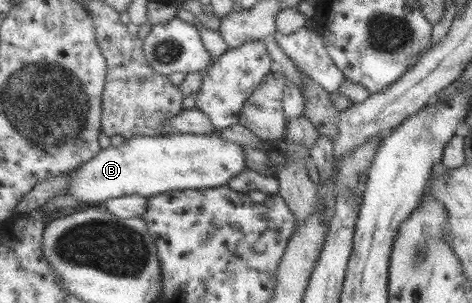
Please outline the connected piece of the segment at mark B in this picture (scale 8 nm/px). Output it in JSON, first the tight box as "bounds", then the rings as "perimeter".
{"bounds":[65,131,246,207],"perimeter":[[[216,131],[212,134],[178,134],[140,136],[125,139],[118,147],[108,145],[80,168],[67,174],[67,187],[65,194],[72,196],[81,206],[96,207],[109,198],[130,196],[136,194],[142,197],[154,196],[168,191],[186,189],[214,188],[226,184],[238,172],[246,169],[246,159],[240,148],[240,144],[222,140]]]}

